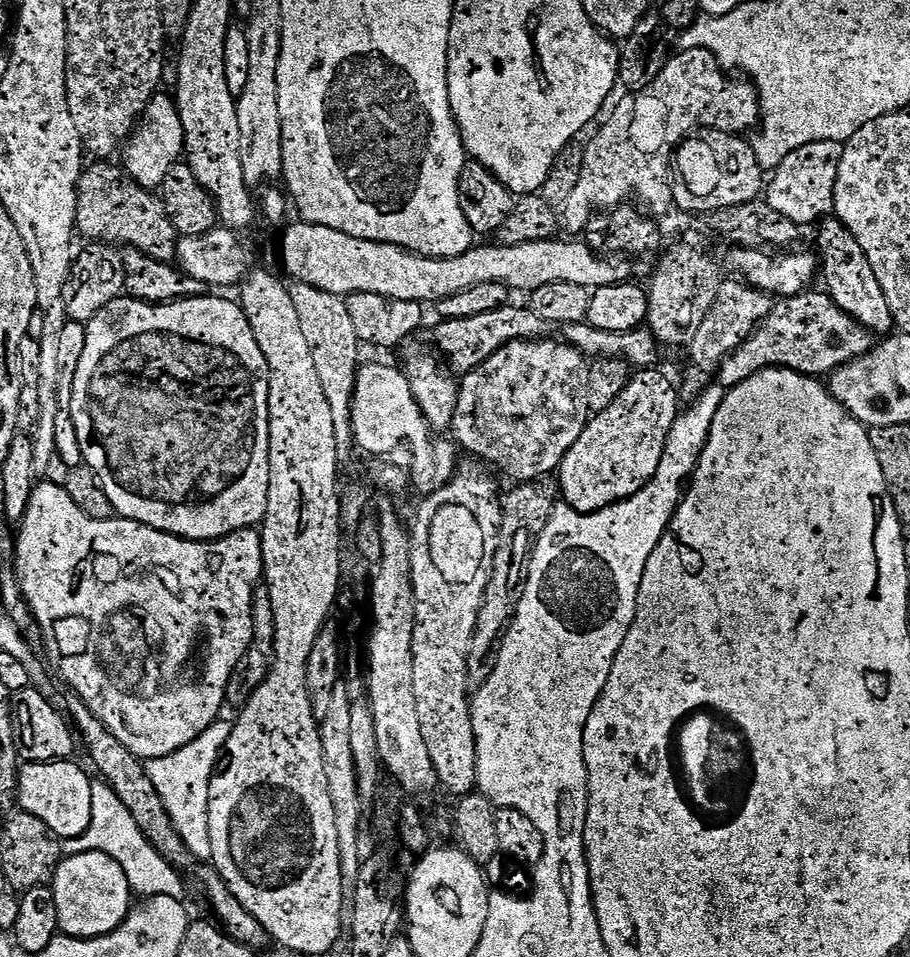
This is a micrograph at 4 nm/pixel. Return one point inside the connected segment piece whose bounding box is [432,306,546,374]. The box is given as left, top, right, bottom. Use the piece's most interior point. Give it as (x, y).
(465, 343)

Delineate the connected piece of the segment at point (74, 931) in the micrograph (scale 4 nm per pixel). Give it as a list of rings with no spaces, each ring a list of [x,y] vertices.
[[[103,850],[63,857],[50,887],[58,910],[58,928],[66,936],[108,936],[125,920],[134,904],[134,893],[122,866]]]

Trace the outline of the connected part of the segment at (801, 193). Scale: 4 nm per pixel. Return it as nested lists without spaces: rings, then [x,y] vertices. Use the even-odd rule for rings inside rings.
[[[837,140],[807,143],[806,146],[792,151],[775,169],[774,176],[777,176],[778,181],[765,189],[766,203],[797,226],[823,221],[835,211],[833,194],[836,189],[837,167],[843,153],[843,143]],[[784,197],[800,197],[802,200],[784,200]]]

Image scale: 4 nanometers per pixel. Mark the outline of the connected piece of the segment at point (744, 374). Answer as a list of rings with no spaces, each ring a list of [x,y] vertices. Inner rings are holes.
[[[801,294],[773,303],[768,317],[761,320],[752,333],[720,363],[718,384],[720,380],[721,389],[737,388],[741,380],[763,372],[765,368],[783,366],[789,372],[808,374],[813,371],[811,368],[826,367],[827,369],[833,363],[831,362],[832,344],[839,342],[840,332],[836,328],[827,328],[824,324],[818,325],[812,332],[810,297],[811,295]]]

